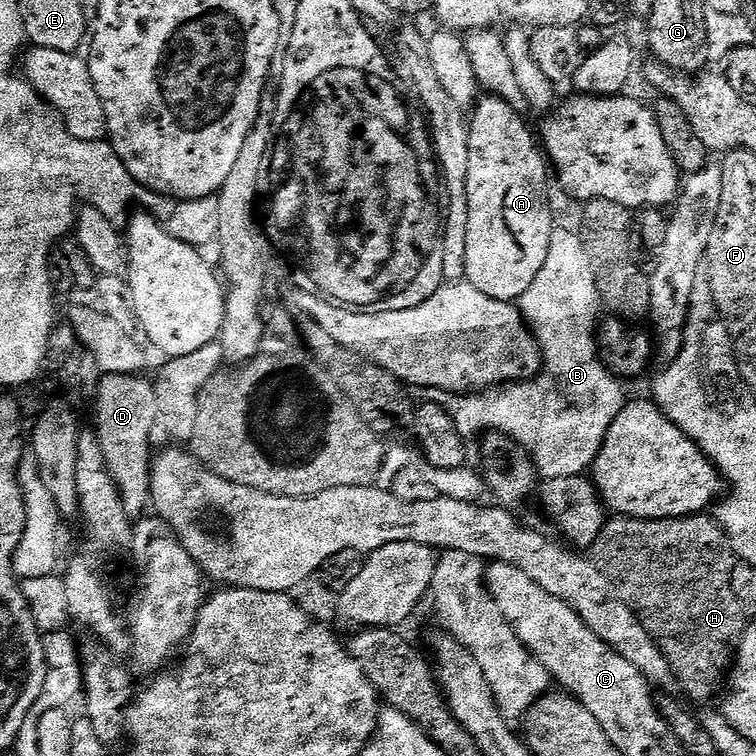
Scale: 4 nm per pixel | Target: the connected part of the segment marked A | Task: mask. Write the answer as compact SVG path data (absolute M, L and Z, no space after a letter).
M488 94L476 102L472 111L474 114L472 116L471 113L468 132L470 163L467 166L465 281L487 297L513 303L530 288L530 283L542 270L552 235L556 231L548 200L550 170L537 139L535 142L523 120L525 117L506 101Z

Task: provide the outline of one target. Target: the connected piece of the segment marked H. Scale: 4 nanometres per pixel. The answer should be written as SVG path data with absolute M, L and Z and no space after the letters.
M708 514L679 516L673 520L631 520L628 516L607 521L590 549L592 563L606 574L618 598L646 626L650 638L662 650L675 683L696 704L712 700L721 691L736 658L736 649L744 636L746 613L734 598L732 571L738 557L732 551L723 528Z

